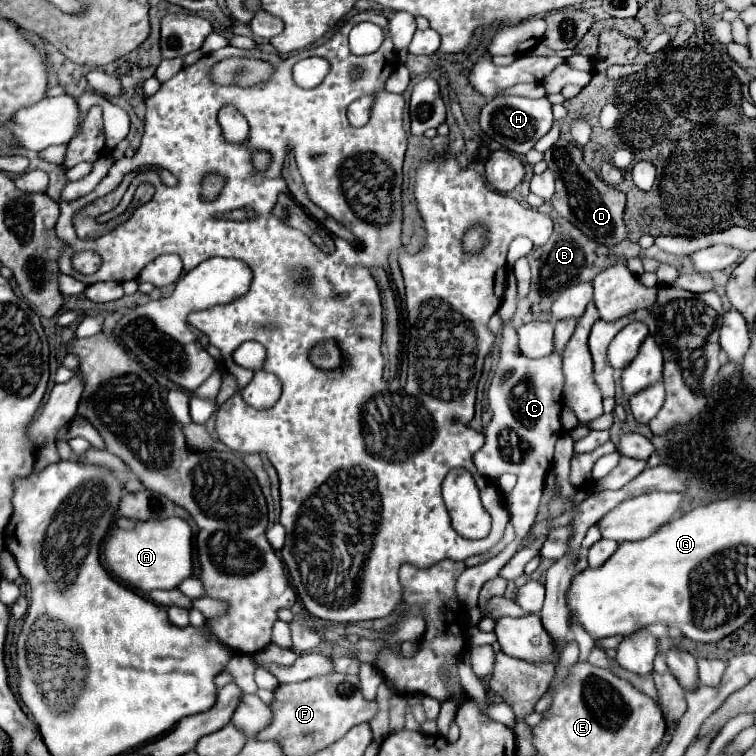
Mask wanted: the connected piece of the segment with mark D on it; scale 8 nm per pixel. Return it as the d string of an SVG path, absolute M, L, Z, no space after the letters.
M558 139L556 145L544 153L544 159L548 163L548 169L556 175L556 193L552 197L552 207L564 219L568 219L582 233L586 233L586 237L592 237L592 241L600 245L614 247L628 239L628 231L624 225L626 195L598 179L598 175L584 163L582 151L574 143Z

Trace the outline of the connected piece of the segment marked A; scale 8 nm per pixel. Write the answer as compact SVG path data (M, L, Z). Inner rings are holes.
M170 517L140 521L132 531L112 529L104 541L104 559L118 581L132 585L144 593L150 593L152 589L176 589L180 581L192 575L192 527L180 517Z

